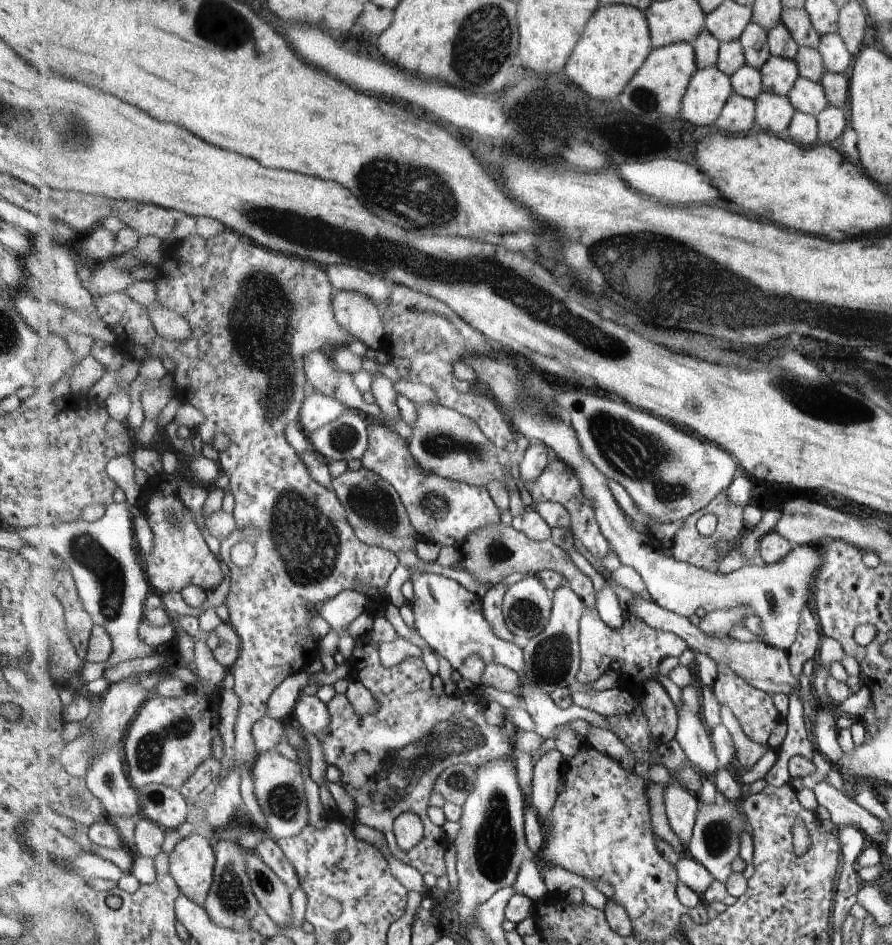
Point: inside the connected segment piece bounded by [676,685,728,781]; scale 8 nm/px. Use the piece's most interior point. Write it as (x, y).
(693, 735)

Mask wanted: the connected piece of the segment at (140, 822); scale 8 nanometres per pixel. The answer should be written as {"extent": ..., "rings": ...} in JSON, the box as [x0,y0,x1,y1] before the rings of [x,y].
{"extent":[134,816,168,859],"rings":[[[146,816],[137,819],[135,821],[134,831],[136,854],[156,859],[167,849],[168,833],[162,826],[159,826]]]}

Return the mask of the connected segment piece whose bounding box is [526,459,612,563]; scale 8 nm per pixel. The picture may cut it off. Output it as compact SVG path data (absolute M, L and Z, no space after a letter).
M559 459L550 462L540 477L528 484L526 490L530 502L541 504L545 501L553 501L561 503L569 510L572 518L571 530L574 534L575 543L580 545L593 561L600 563L610 553L612 548L609 539L603 534L599 526L593 501L584 493L580 478L567 463Z

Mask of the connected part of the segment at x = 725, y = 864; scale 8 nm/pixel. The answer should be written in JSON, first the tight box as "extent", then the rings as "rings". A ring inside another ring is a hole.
{"extent":[687,801,749,884],"rings":[[[740,801],[700,803],[692,839],[687,847],[690,854],[703,864],[717,881],[727,884],[729,877],[733,874],[733,862],[737,856],[740,856],[742,849],[742,831],[749,829],[747,818],[740,807]]]}

